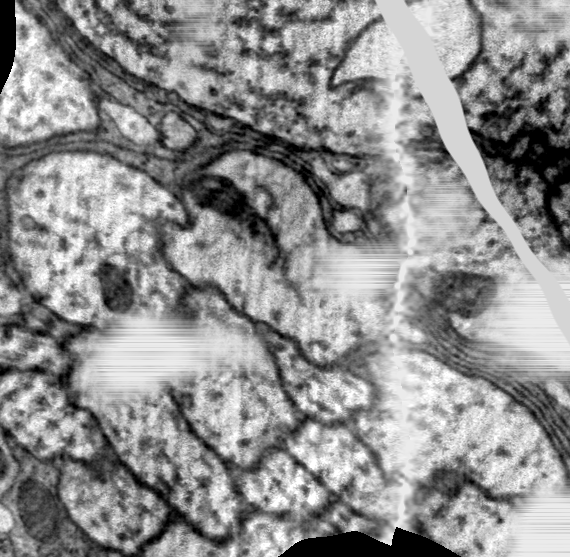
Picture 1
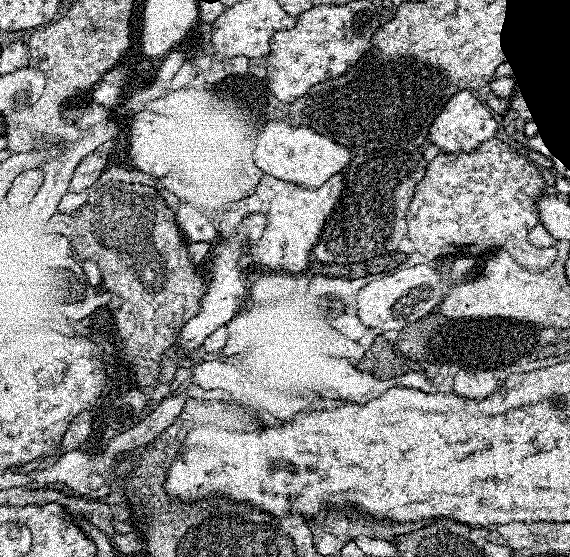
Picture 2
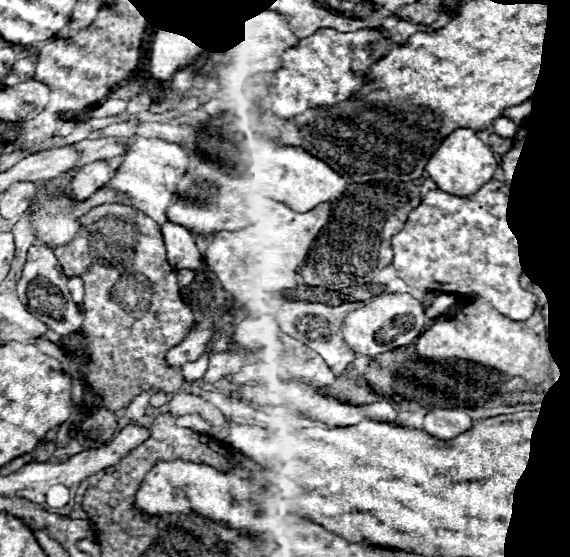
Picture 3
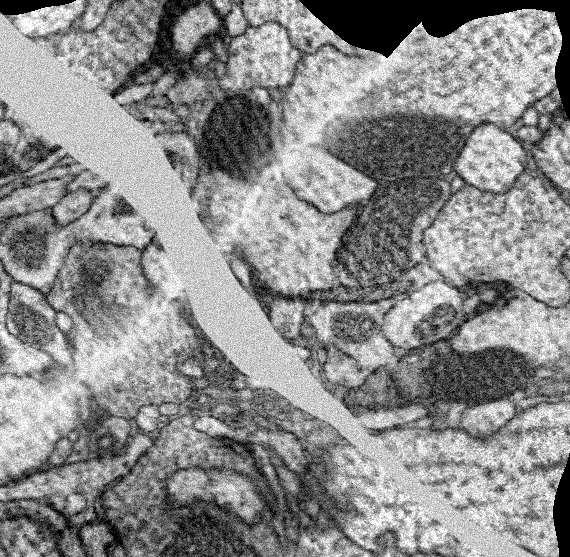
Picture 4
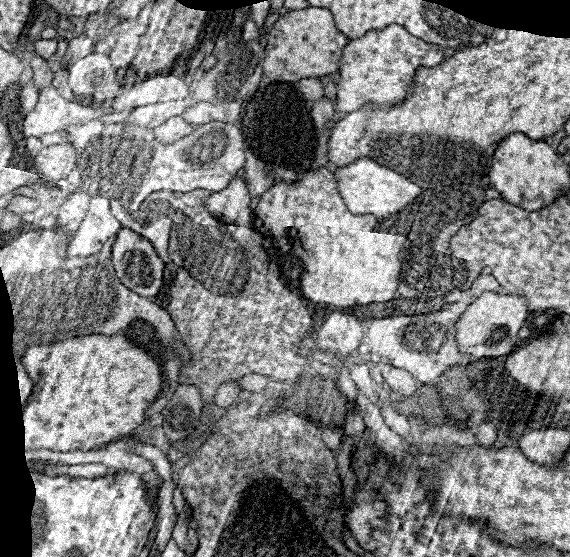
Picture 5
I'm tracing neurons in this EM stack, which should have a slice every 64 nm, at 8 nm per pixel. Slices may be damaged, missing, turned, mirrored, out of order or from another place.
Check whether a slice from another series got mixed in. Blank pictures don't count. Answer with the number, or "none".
1

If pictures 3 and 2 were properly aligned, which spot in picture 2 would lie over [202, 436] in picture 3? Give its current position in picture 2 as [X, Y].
[232, 404]

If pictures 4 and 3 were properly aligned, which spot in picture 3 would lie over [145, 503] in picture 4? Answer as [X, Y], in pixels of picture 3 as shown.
[123, 501]

